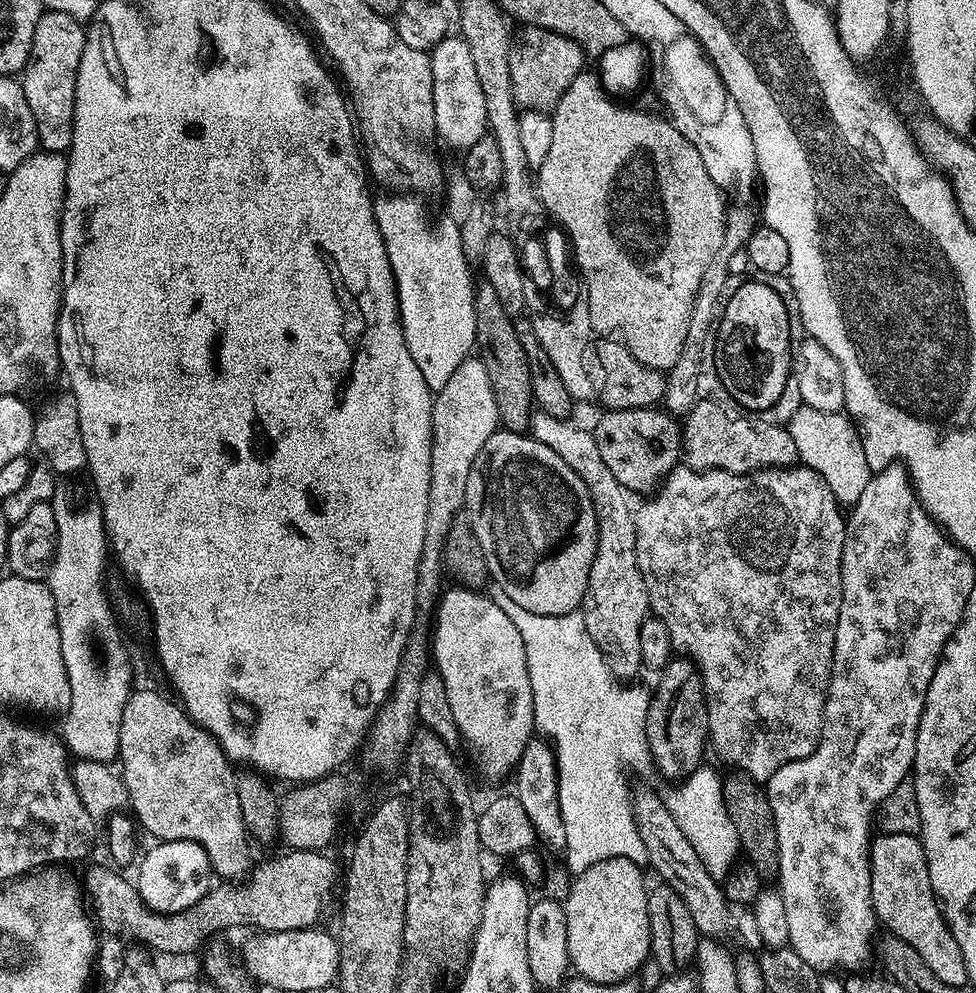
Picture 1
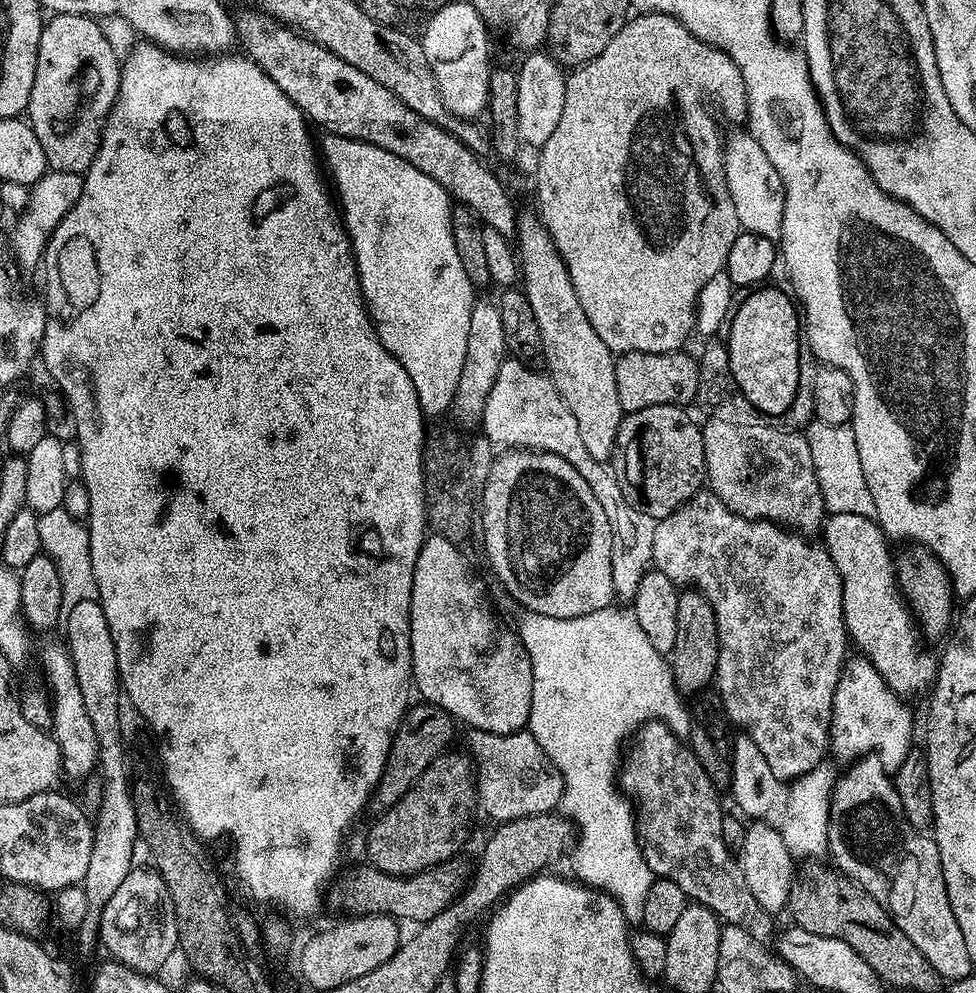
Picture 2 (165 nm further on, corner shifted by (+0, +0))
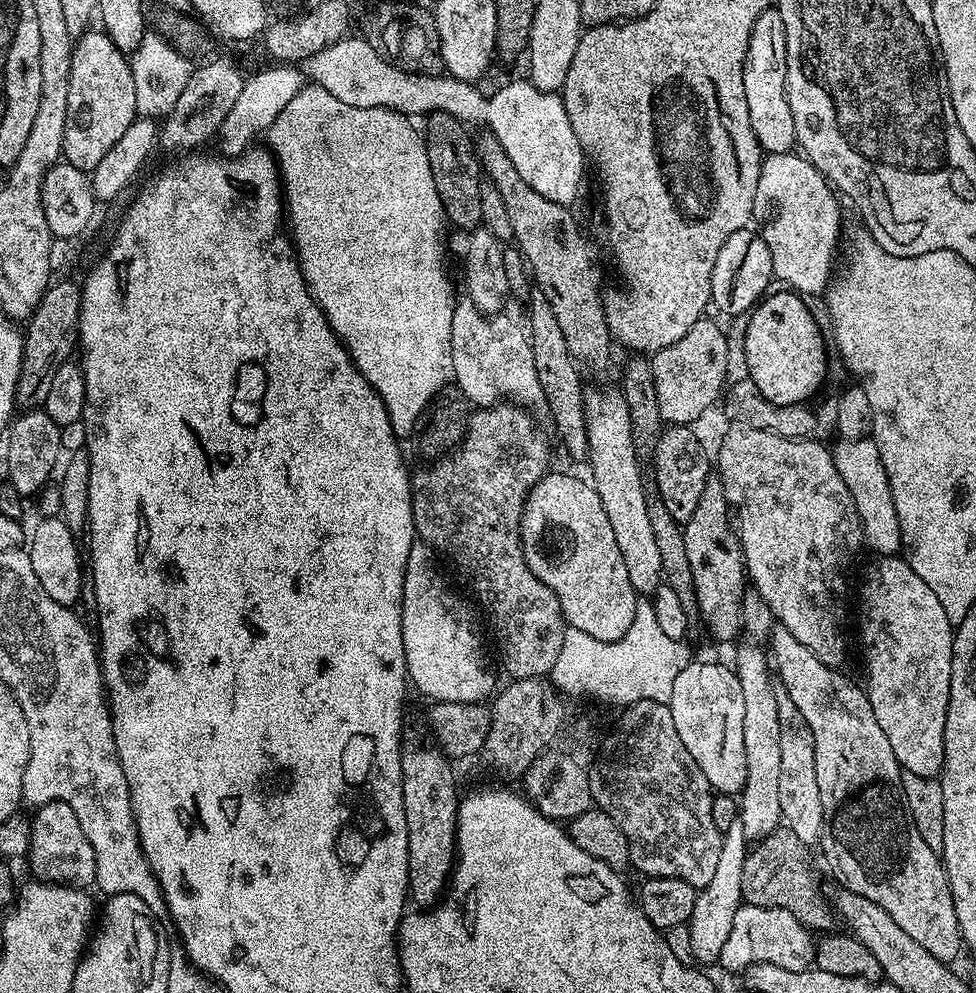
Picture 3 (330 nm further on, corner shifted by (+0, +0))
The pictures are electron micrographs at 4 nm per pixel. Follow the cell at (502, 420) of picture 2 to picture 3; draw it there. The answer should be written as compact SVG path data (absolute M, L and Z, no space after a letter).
M466 298L457 299L452 323L450 350L452 351L452 374L455 387L462 390L464 399L472 406L487 406L497 402L519 404L525 410L536 410L544 404L542 385L534 368L534 356L531 354L531 342L525 329L516 324L508 314L485 316Z

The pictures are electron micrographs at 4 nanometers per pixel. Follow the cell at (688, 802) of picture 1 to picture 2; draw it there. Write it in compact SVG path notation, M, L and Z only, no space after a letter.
M609 606L578 618L550 618L530 611L523 615L518 635L532 658L532 701L526 728L538 746L546 750L550 762L558 766L564 779L559 811L572 822L578 833L570 852L575 879L593 888L607 890L616 897L630 926L643 925L643 907L656 877L641 852L635 809L628 797L618 791L614 773L622 756L622 745L646 718L669 718L680 708L682 696L672 680L669 661L650 646L642 626L638 626L636 613L628 606Z

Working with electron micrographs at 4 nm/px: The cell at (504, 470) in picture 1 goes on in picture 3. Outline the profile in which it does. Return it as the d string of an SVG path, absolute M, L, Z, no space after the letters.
M552 470L528 489L523 504L518 547L528 569L558 598L565 625L599 640L622 638L636 613L638 593L632 589L626 562L622 562L618 542L614 542L614 530L610 530L610 518L606 518L606 510L602 510L596 489L587 479L579 480Z

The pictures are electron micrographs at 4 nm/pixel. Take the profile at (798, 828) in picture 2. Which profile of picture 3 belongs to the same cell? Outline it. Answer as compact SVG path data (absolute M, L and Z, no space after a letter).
M689 662L674 678L674 690L668 693L666 703L674 718L678 738L686 750L690 750L698 770L706 774L708 785L720 794L739 794L746 782L746 738L742 736L742 718L746 714L746 702L742 702L742 686L736 677L735 667L724 664L696 664Z

